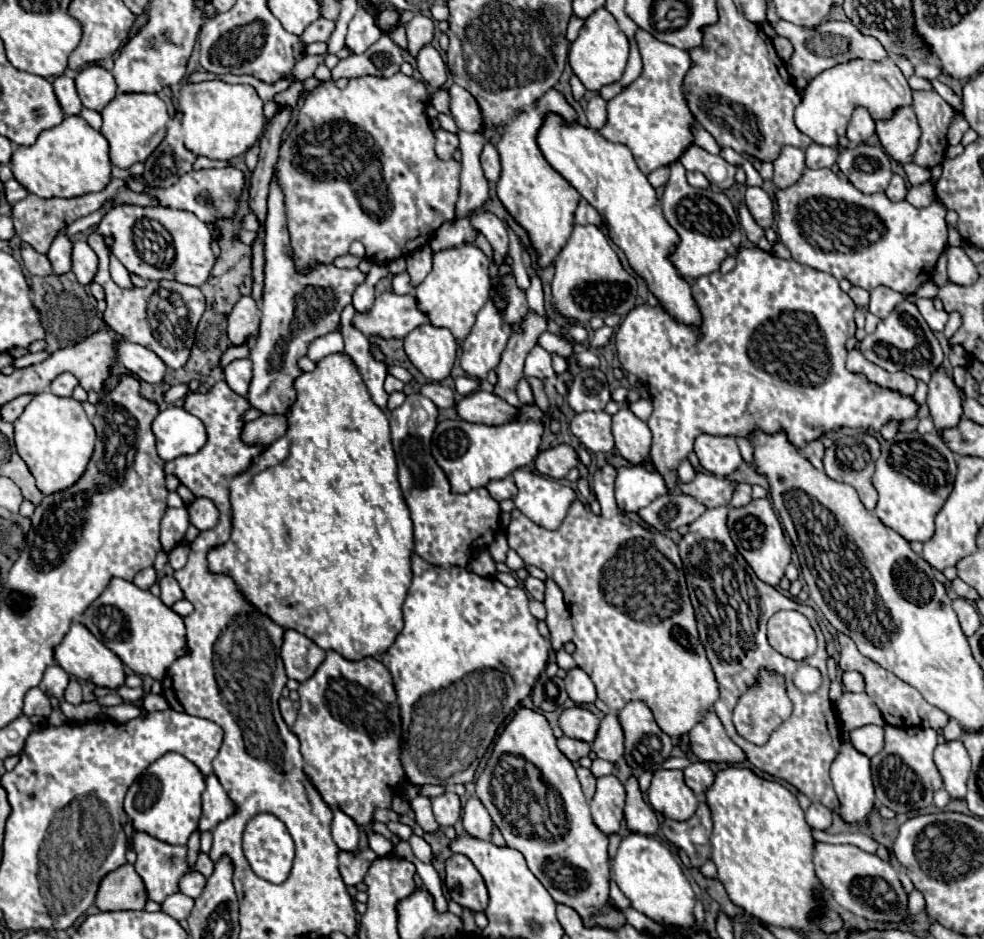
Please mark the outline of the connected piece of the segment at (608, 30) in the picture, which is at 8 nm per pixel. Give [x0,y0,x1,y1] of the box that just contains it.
[569,9,629,91]

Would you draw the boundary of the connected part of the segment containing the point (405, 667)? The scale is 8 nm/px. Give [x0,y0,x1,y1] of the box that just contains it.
[381,555,549,785]

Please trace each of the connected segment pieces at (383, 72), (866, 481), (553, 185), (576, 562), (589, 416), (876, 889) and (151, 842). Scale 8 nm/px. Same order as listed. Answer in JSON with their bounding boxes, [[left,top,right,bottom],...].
[[329,35,403,81],[823,433,879,511],[495,89,581,267],[509,466,717,735],[571,411,615,452],[813,843,907,921],[133,831,189,903]]

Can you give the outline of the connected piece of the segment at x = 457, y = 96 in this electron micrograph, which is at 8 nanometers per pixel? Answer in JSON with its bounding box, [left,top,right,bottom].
[449,85,481,131]

